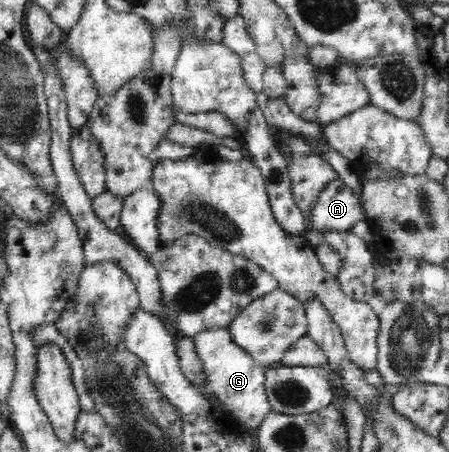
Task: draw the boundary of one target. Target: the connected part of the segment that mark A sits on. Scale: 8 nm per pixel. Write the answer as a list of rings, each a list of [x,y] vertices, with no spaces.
[[[337,178],[319,193],[311,214],[308,214],[306,228],[320,233],[349,231],[356,222],[367,222],[363,208],[361,194],[345,187],[345,183]]]

